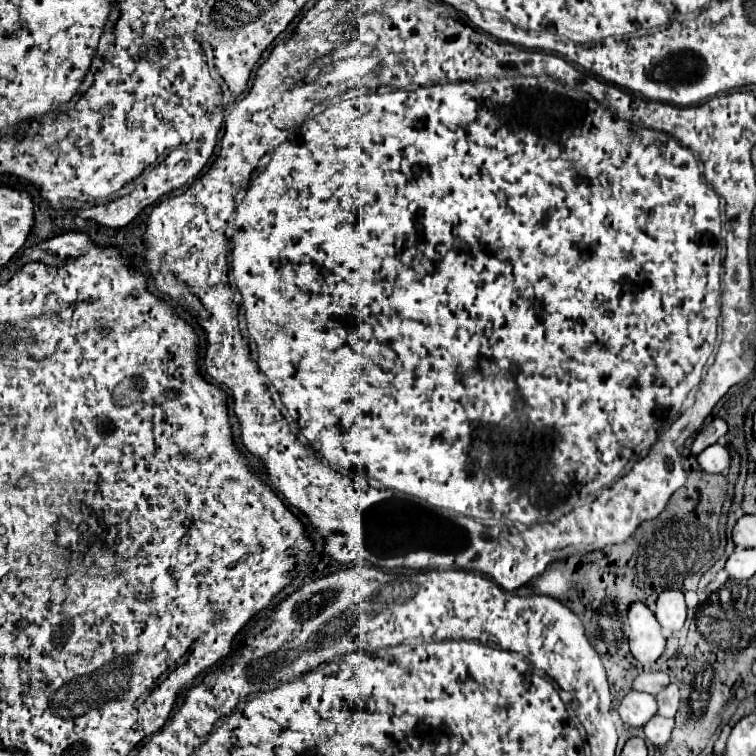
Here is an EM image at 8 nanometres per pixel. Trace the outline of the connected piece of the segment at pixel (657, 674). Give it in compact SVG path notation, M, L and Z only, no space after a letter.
M650 671L650 673L640 673L634 683L632 683L632 689L636 691L646 691L650 695L656 695L660 693L666 685L670 683L668 675L664 671Z

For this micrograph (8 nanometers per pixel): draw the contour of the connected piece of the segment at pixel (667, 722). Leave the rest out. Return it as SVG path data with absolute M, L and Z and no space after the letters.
M654 715L646 725L644 725L644 733L646 733L646 739L660 747L664 745L668 739L670 739L670 733L672 733L672 727L674 727L674 719L668 719L668 717L662 717L662 715Z

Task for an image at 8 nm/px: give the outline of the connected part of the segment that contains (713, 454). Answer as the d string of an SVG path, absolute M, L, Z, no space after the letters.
M714 443L714 445L706 447L696 459L698 459L698 465L704 473L718 475L718 473L724 473L730 465L730 451L726 445Z

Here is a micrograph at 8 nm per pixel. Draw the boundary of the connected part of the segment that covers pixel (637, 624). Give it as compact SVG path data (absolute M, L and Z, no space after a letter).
M636 601L628 607L628 643L632 655L640 663L656 663L664 651L666 639L662 637L660 623L646 603Z

